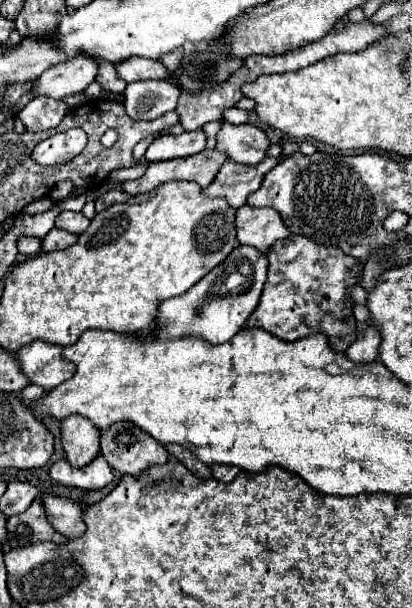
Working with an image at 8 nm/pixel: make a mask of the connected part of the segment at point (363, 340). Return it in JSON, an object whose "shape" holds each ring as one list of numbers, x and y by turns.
{"shape":[[370,326,366,332,360,332,358,338,348,346,346,356,352,362,368,364,378,358,378,346,380,346,380,332,374,326]]}

